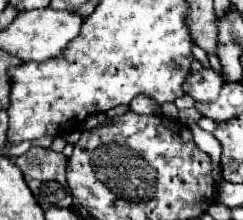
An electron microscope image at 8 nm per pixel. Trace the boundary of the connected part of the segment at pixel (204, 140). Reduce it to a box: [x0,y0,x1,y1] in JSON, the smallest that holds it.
[190,123,220,181]

